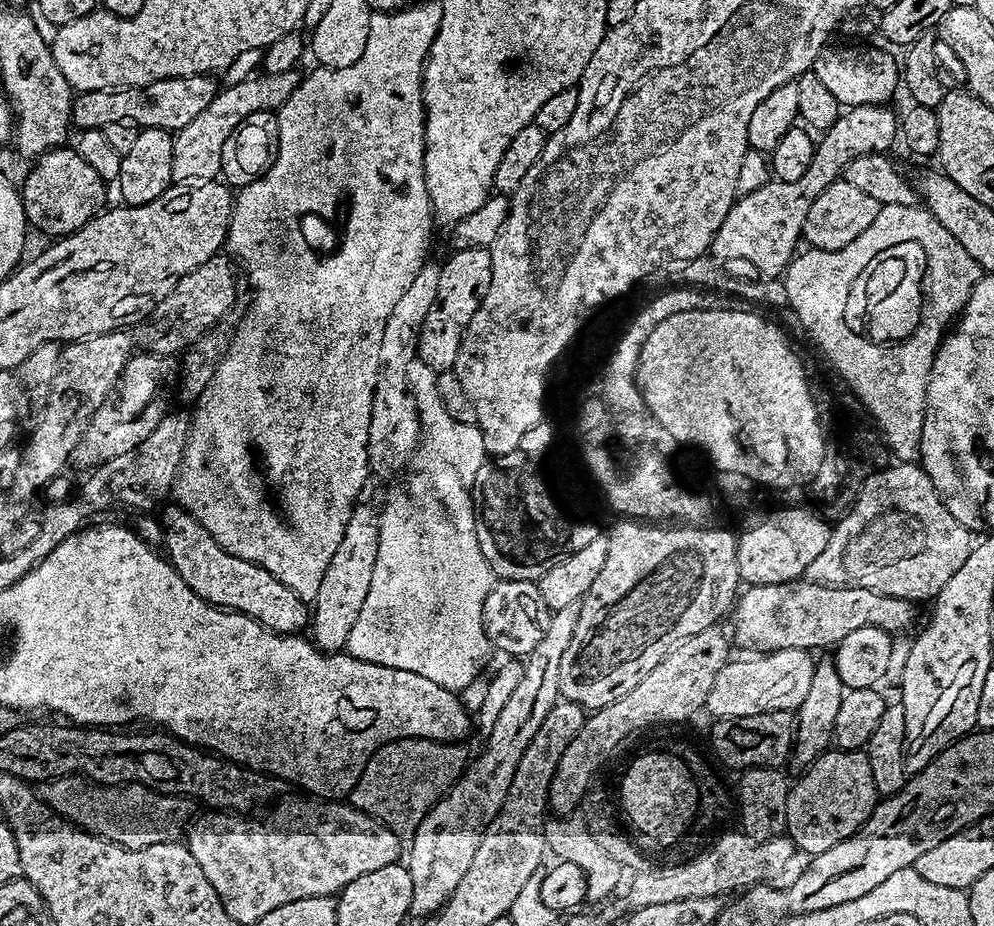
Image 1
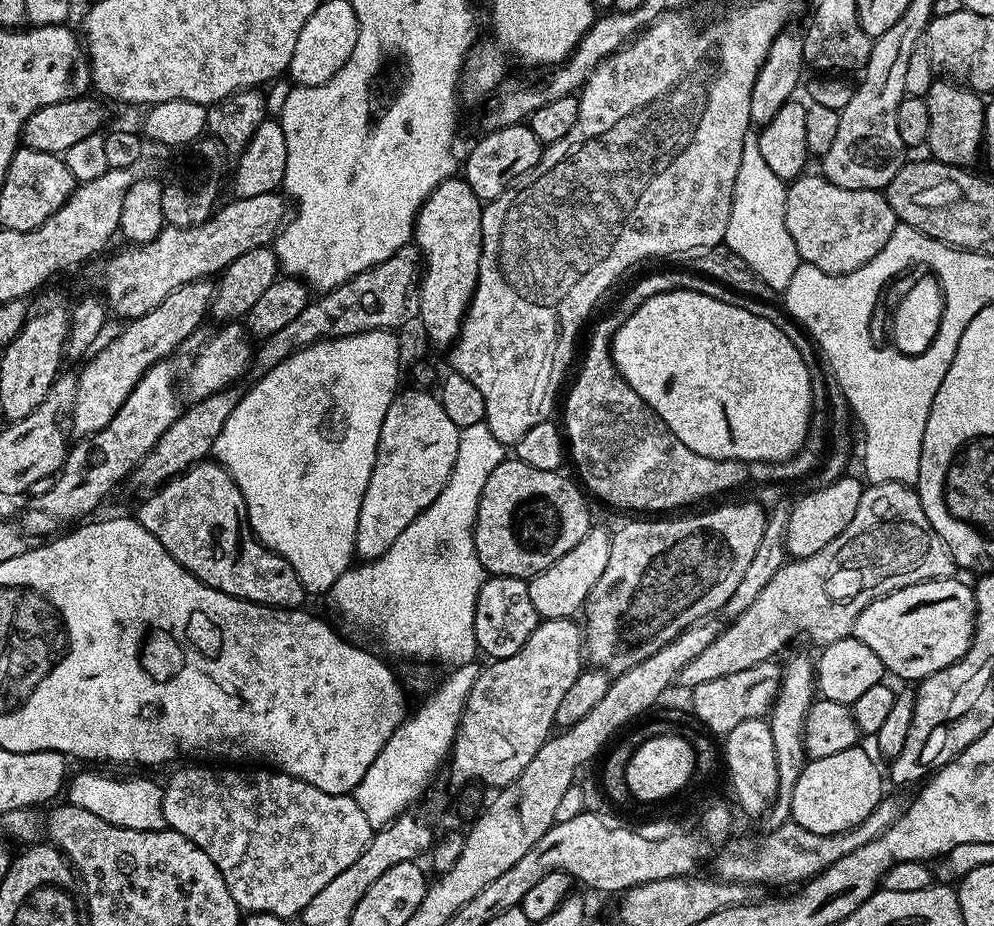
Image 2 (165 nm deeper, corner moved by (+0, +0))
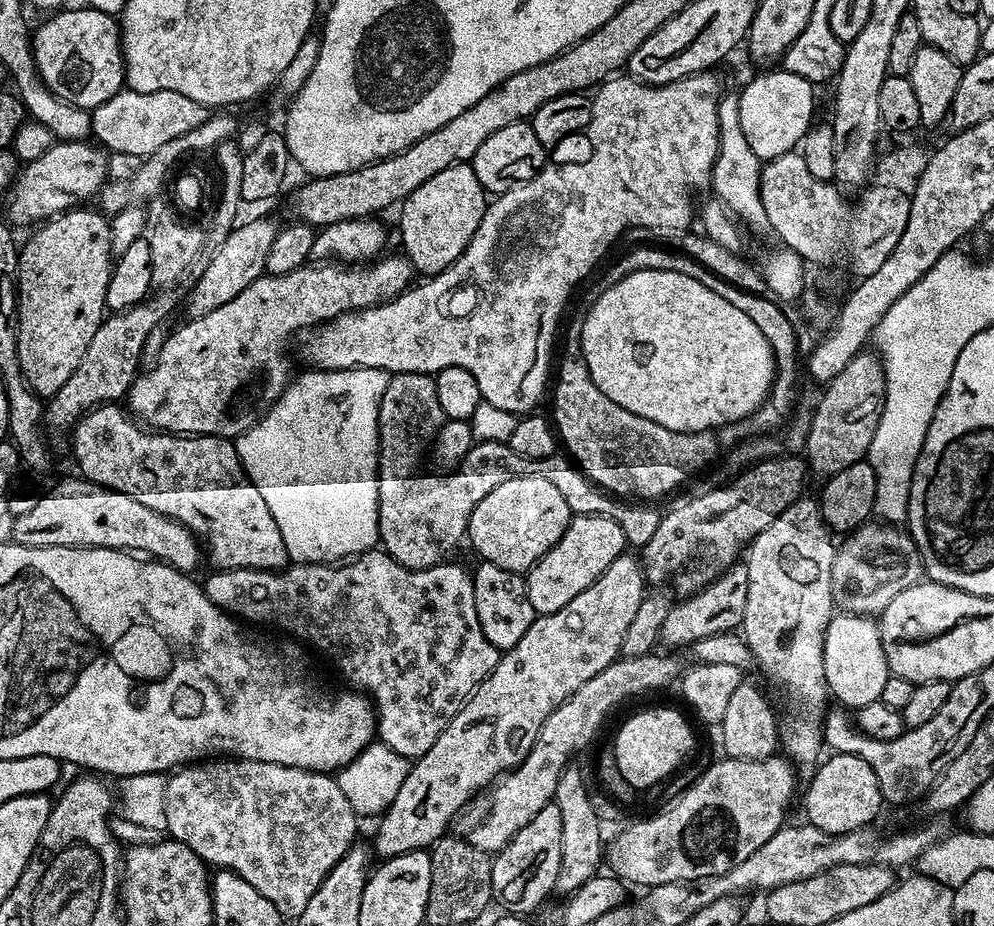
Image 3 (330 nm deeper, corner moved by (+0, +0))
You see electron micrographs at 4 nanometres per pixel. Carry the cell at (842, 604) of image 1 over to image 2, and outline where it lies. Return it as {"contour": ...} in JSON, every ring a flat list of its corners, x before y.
{"contour":[[957,578,947,580,927,580,906,586,902,590,894,590,890,594,881,596,879,600,872,600,858,614,852,624,852,636,860,640,883,662,885,669,896,676,901,676,904,682,916,680,922,682,930,674,950,666,966,654,972,644,972,632,976,628,976,594]]}

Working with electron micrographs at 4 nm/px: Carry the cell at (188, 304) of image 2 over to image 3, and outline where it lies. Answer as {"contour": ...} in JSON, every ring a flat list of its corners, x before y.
{"contour":[[248,220,237,223,226,242,218,249,218,254,210,261,204,276,195,281,190,288,185,306,189,319,205,317,218,307,236,298,242,290,252,285,260,276,265,275,266,254,274,246,278,224,272,220]]}

